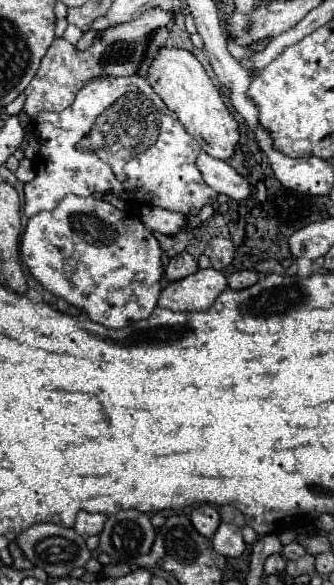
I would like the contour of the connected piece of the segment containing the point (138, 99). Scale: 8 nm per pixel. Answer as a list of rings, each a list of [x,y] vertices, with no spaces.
[[[127,76],[127,78],[97,78],[97,80],[91,80],[89,84],[85,84],[77,96],[75,96],[75,102],[61,110],[61,112],[43,112],[35,118],[35,130],[39,132],[39,138],[41,138],[41,152],[39,152],[39,158],[37,158],[37,164],[35,164],[35,178],[31,182],[25,184],[25,214],[31,218],[35,216],[37,212],[43,212],[43,210],[53,210],[67,194],[75,194],[75,196],[91,196],[91,194],[105,194],[105,192],[113,192],[115,196],[119,196],[121,200],[129,202],[129,204],[149,204],[149,206],[159,206],[159,208],[165,208],[165,210],[173,210],[173,212],[183,212],[183,214],[199,214],[199,210],[205,206],[205,204],[215,204],[217,200],[217,192],[213,188],[209,188],[203,178],[201,178],[201,172],[195,164],[199,152],[201,152],[201,146],[199,142],[183,128],[183,124],[177,120],[177,116],[167,110],[167,106],[163,104],[163,100],[155,94],[155,90],[149,86],[149,82],[141,76]]]

